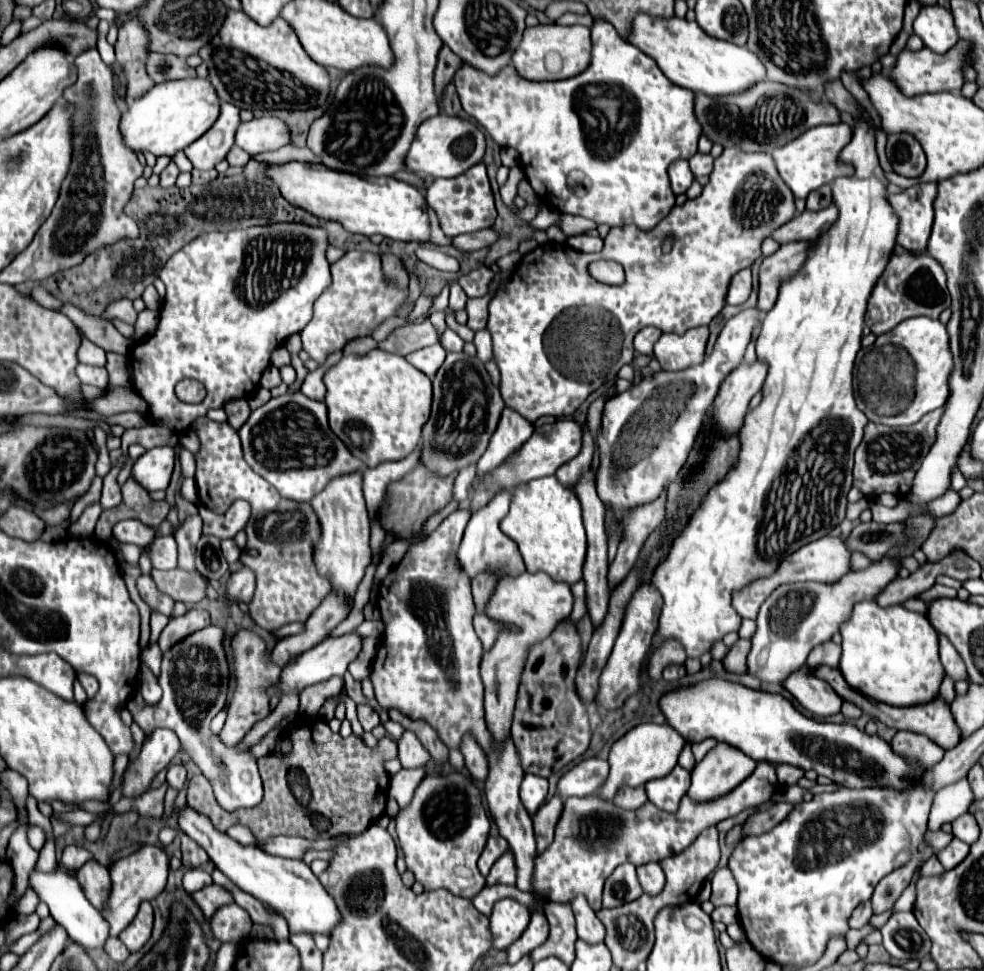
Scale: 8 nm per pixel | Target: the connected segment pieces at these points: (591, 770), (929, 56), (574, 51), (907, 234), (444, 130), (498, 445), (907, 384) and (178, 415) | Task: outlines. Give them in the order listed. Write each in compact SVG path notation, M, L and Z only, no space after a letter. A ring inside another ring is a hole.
M590 757L574 765L560 781L558 781L558 795L562 799L568 797L588 797L606 781L608 775L608 761L600 757Z
M962 43L954 45L954 49L950 49L946 55L934 55L926 47L922 47L920 51L904 49L904 51L898 53L894 67L888 71L888 77L908 97L922 95L922 93L928 93L928 91L934 91L934 93L938 93L938 91L954 91L956 93L964 85L960 65L966 59L962 59L962 51L966 51L966 47L962 47Z
M556 23L528 27L512 55L512 67L528 81L560 81L578 75L590 63L590 29L584 25L562 27Z
M922 183L904 189L898 195L890 195L890 205L900 217L898 245L910 253L924 253L932 229L932 201L936 195L936 183Z
M436 115L418 127L410 151L404 159L404 169L418 173L422 177L450 179L462 175L464 171L480 163L484 157L484 149L486 149L486 141L482 131L474 127L470 121L460 117L450 117L450 115Z
M504 407L500 417L496 433L490 439L490 447L486 449L486 455L478 461L478 475L486 475L486 471L492 471L506 455L518 451L526 439L534 433L534 427L530 421L526 421L518 411L512 407Z
M910 317L910 319L902 321L898 327L894 327L892 331L880 335L870 349L864 349L860 353L860 363L858 363L858 381L860 383L858 383L856 393L860 395L862 403L856 403L856 405L860 411L864 411L868 421L890 425L890 427L914 425L926 413L930 413L946 403L946 399L950 397L948 379L950 379L952 371L954 371L954 361L952 361L946 325L942 321L930 319L930 317Z
M274 223L234 229L228 233L204 233L168 259L158 275L166 285L158 327L148 339L136 343L130 351L134 389L148 403L148 413L154 425L180 435L210 409L224 409L228 401L250 397L256 391L262 371L270 365L272 349L308 325L316 299L332 281L326 249L326 229L304 223ZM182 379L200 381L206 387L206 399L198 405L178 401L174 385Z

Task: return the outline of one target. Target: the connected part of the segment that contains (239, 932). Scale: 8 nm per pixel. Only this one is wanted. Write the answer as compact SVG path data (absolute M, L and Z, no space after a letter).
M236 903L220 907L210 919L212 935L220 943L238 943L252 929L250 915Z

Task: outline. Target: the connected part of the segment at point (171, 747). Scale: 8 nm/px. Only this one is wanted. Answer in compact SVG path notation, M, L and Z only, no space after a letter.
M152 731L134 761L128 763L124 783L122 783L122 797L136 799L144 795L152 779L168 767L172 757L176 757L180 749L180 741L173 731Z

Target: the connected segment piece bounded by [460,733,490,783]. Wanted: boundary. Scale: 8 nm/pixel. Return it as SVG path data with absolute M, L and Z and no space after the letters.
M466 733L462 743L460 743L460 751L464 755L464 763L470 775L474 775L474 779L478 779L478 783L484 783L488 777L488 757L486 751L480 747L480 743L474 739L474 735Z

